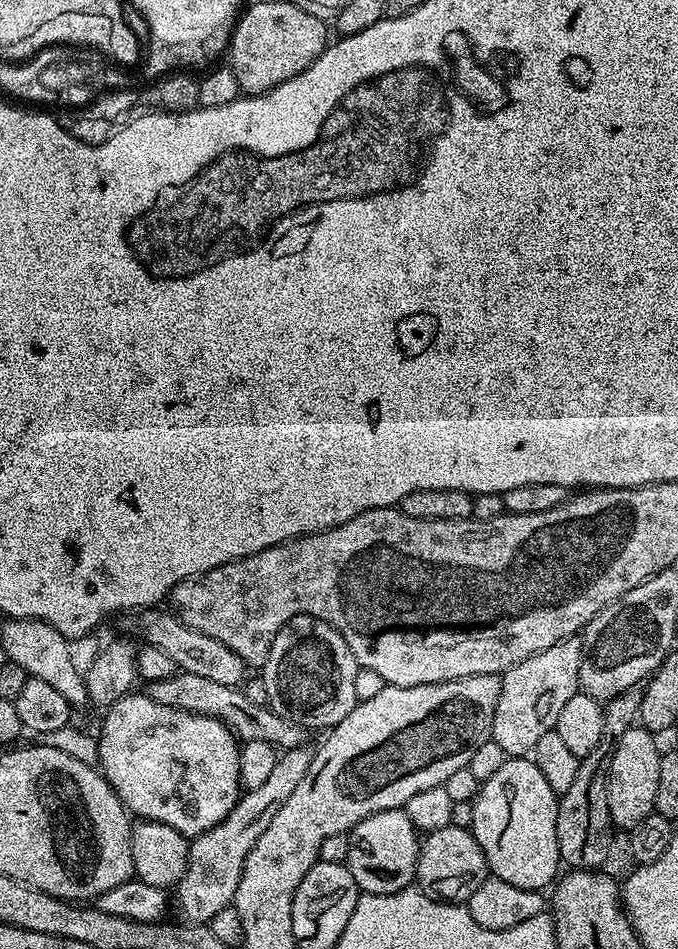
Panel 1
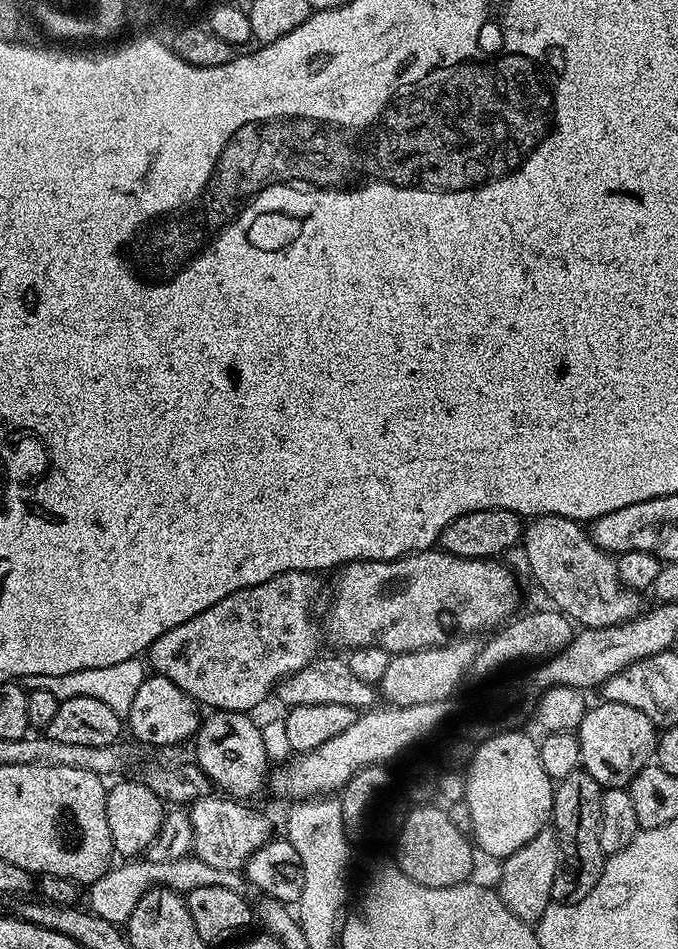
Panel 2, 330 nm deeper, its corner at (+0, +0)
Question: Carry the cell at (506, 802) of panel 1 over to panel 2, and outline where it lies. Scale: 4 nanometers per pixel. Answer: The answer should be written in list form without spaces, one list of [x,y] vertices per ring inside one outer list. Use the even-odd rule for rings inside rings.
[[[509,730],[497,732],[487,737],[489,740],[481,739],[475,745],[470,763],[466,768],[466,794],[464,800],[470,810],[472,819],[471,835],[474,844],[488,856],[503,858],[514,854],[514,850],[522,850],[534,834],[538,834],[544,828],[549,827],[552,818],[552,794],[554,781],[548,777],[546,770],[542,770],[542,758],[540,749],[535,739],[524,733],[524,730]]]

